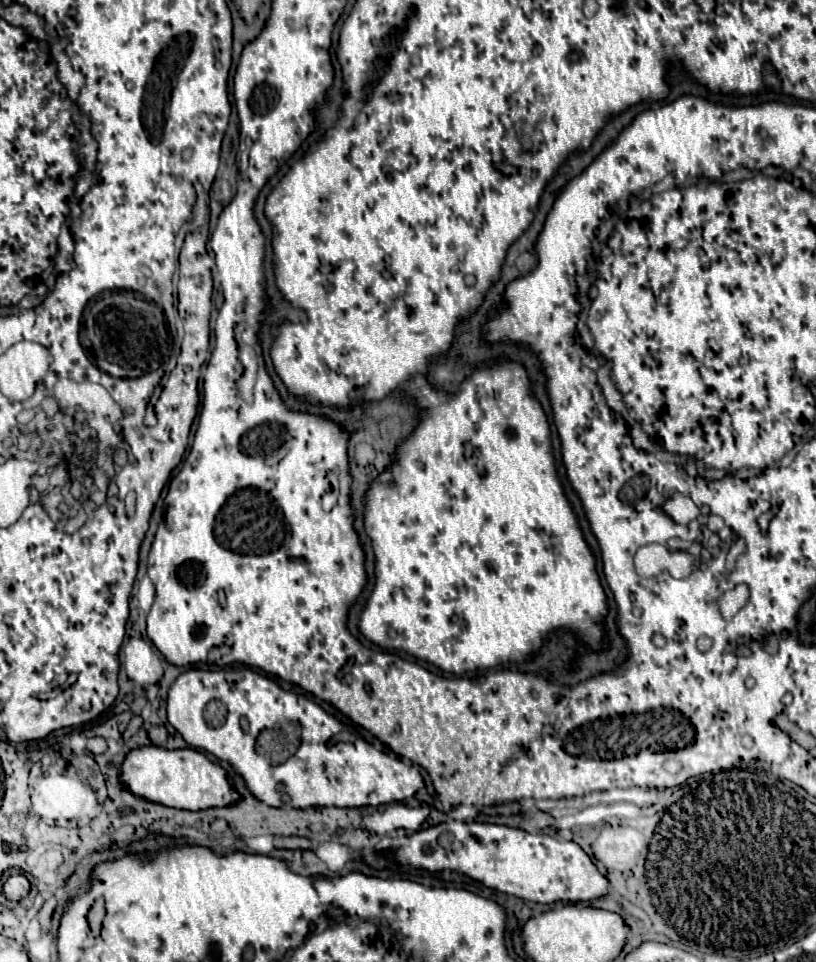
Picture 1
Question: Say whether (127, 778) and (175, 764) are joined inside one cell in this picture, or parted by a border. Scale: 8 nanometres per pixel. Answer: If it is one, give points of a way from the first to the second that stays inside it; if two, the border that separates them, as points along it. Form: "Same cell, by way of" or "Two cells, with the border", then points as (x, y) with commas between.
Same cell, by way of (153, 763), (163, 757)

